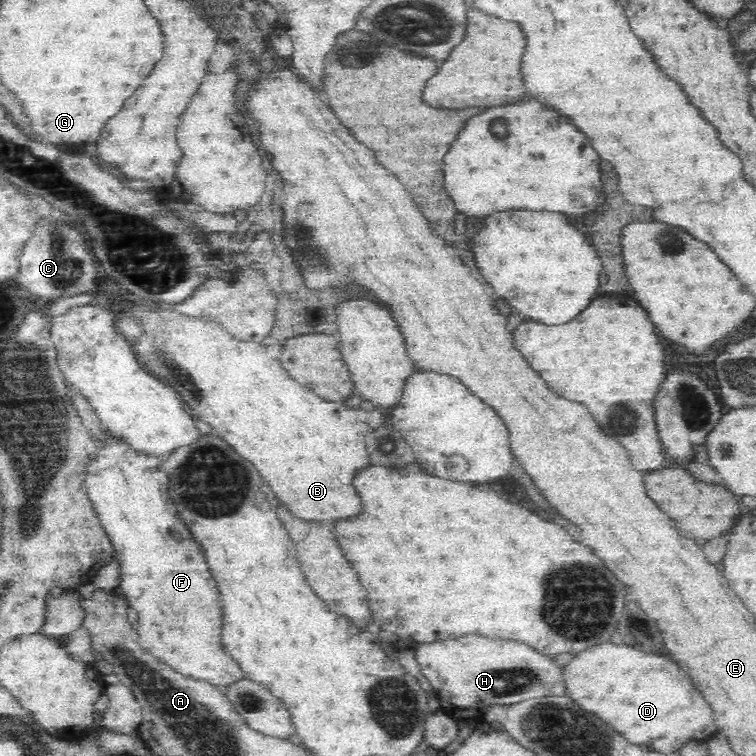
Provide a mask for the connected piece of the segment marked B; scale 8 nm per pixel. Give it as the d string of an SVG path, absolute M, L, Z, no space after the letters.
M130 304L126 308L124 315L136 318L144 328L144 336L138 344L134 344L138 360L148 366L148 372L164 376L164 380L180 392L182 400L188 402L192 416L208 422L224 442L228 442L244 460L252 462L280 504L286 505L294 516L302 520L324 524L336 524L338 520L354 518L364 512L362 497L353 484L356 474L371 465L365 438L370 431L385 424L379 409L370 412L356 410L316 396L309 388L294 382L278 360L270 360L266 356L264 343L232 340L232 335L215 322L200 324L192 318L188 320L184 314L170 312L162 305L144 309Z

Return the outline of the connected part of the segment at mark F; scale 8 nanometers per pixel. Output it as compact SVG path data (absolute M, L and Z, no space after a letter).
M108 432L108 436L103 438L103 440L104 442L102 442L102 446L98 448L98 452L94 454L94 458L90 458L90 462L86 464L86 492L94 506L94 510L96 510L96 514L98 514L100 522L102 522L102 526L104 526L104 530L106 530L106 534L110 536L110 542L112 542L112 546L114 546L114 558L120 562L120 584L118 584L118 590L120 590L120 594L124 594L124 597L128 600L128 604L130 604L130 608L134 608L134 610L138 612L138 624L140 624L140 628L135 631L136 636L138 636L138 641L142 647L152 652L155 657L160 658L160 660L168 660L166 664L170 664L176 672L180 672L180 674L184 674L184 676L192 676L192 678L196 678L196 680L206 678L206 680L212 682L215 687L223 689L229 684L232 684L234 680L240 680L240 678L242 678L242 670L238 668L238 664L234 664L234 660L232 660L226 652L222 652L222 608L220 608L220 590L218 590L218 584L214 582L214 578L212 578L212 574L210 574L210 568L208 568L208 564L206 564L204 550L202 550L202 546L192 538L192 534L190 534L190 530L188 530L188 525L182 522L180 512L178 512L174 500L166 494L166 492L168 492L168 474L166 474L166 470L162 470L161 467L162 464L166 462L167 457L150 456L150 454L144 456L144 452L134 450L124 438L116 438L116 436L112 436L110 432Z

